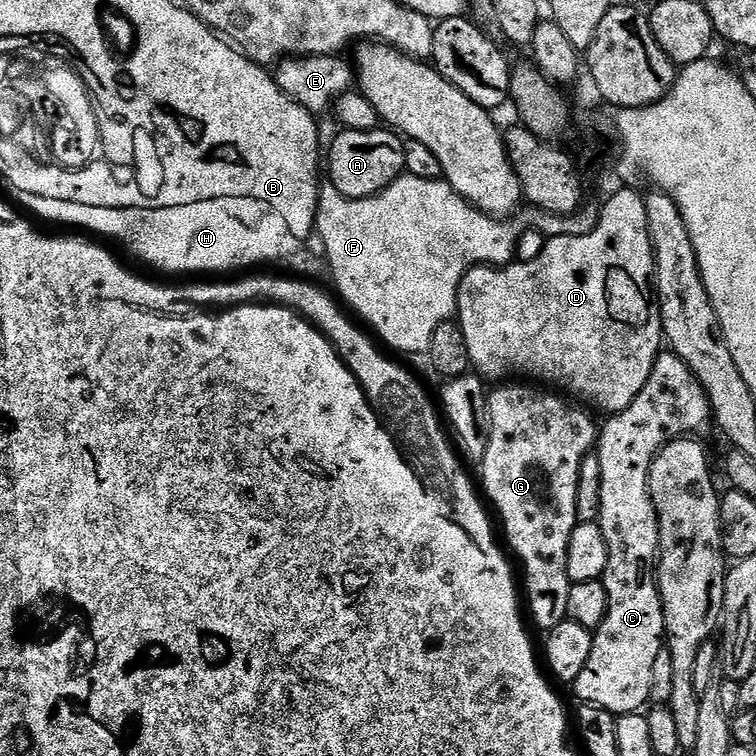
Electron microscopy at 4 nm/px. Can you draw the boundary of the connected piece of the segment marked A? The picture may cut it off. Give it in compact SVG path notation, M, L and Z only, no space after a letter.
M371 128L370 130L337 131L332 140L332 149L326 152L326 176L346 198L370 198L377 196L390 186L404 171L404 140L391 130Z

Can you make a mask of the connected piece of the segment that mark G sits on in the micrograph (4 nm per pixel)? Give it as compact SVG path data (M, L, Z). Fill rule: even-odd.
M504 382L493 388L496 389L488 392L488 421L492 429L482 461L484 488L504 519L504 532L508 535L509 546L524 563L524 584L528 587L528 608L532 611L532 620L541 630L547 630L568 619L566 598L570 598L572 584L566 574L566 550L570 546L570 534L578 522L578 470L585 456L593 451L597 443L598 424L583 412L583 407L575 403L567 404L551 396L556 395L551 391L524 382Z

